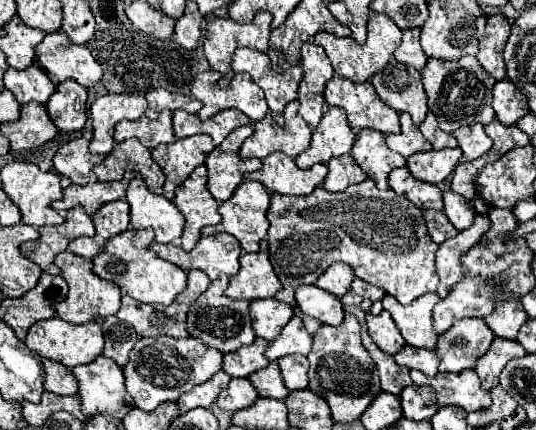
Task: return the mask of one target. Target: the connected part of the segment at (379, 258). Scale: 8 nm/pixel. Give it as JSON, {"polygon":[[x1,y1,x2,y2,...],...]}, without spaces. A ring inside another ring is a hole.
{"polygon":[[371,179,351,185,341,193,331,193,323,187,317,187,307,197,273,193,267,219,271,223,267,235,269,255,283,283,283,291,277,293,277,299,293,307,295,287,315,283,333,263,351,265,355,277,385,289,403,305,435,291,439,285,435,267,439,245,429,239,421,209,391,189,379,191]]}

